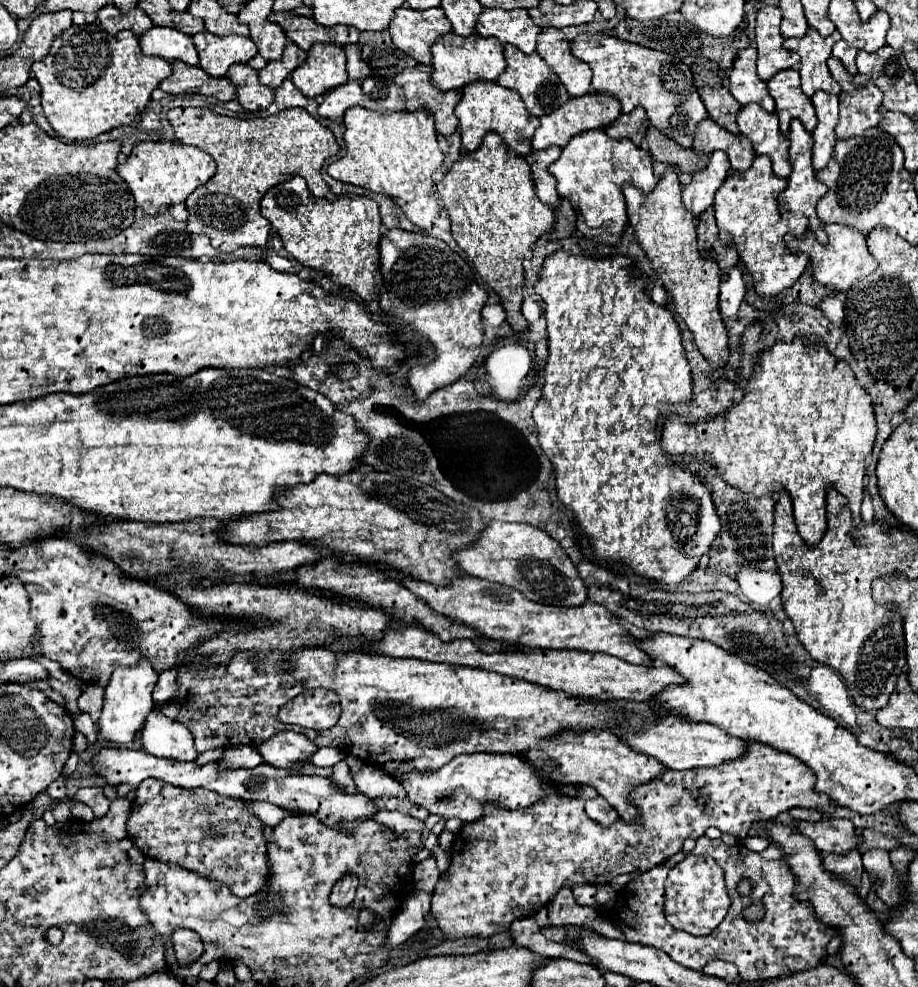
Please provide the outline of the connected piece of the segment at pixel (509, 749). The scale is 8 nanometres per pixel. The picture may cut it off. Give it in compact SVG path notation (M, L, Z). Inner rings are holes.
M301 647L289 653L271 651L267 655L251 655L241 651L231 657L227 667L199 667L199 671L187 671L177 667L177 695L157 707L165 717L183 723L195 737L195 749L199 753L215 747L251 745L259 747L265 739L279 731L303 731L317 747L337 747L343 753L351 753L363 763L383 765L387 761L411 761L427 757L429 761L413 761L415 769L437 769L459 753L519 753L537 743L539 737L551 737L565 729L573 731L613 731L611 727L620 721L620 713L604 705L593 707L579 697L551 691L539 685L525 683L521 679L503 677L499 673L471 669L461 665L431 663L421 659L397 659L379 653L335 653L329 647ZM323 687L341 697L341 719L329 731L311 731L297 725L285 725L277 719L279 709L305 689Z

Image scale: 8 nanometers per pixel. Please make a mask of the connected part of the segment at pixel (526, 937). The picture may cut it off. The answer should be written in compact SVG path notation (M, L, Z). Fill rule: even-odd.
M533 917L517 919L515 923L511 923L507 933L511 935L513 945L521 945L523 949L529 949L537 955L565 957L565 959L579 961L579 963L591 963L591 959L583 951L577 951L575 947L567 947L565 943L555 943L555 941L545 939L545 935L541 933L541 929Z

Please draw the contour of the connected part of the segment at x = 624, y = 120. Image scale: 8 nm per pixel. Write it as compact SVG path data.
M637 107L633 109L629 115L619 115L619 119L615 119L607 129L605 133L613 139L631 139L637 147L641 145L641 139L645 135L649 127L649 119L645 115L645 109L643 107Z

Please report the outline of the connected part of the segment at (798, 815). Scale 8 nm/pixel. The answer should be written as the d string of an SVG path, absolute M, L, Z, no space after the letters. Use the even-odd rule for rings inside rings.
M793 807L789 809L789 815L795 821L821 821L821 813L815 809L803 809L803 807Z

